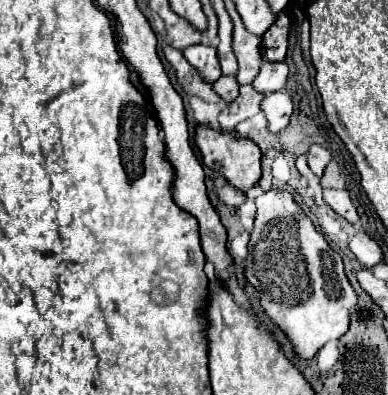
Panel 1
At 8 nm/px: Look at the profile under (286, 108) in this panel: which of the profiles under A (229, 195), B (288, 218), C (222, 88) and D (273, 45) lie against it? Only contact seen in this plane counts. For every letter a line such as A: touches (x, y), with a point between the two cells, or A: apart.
A: apart
B: apart
C: apart
D: apart

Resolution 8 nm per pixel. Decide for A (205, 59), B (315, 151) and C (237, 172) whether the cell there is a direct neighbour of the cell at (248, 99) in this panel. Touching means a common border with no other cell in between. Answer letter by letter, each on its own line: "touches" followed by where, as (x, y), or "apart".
A: apart
B: apart
C: touches (223, 131)

